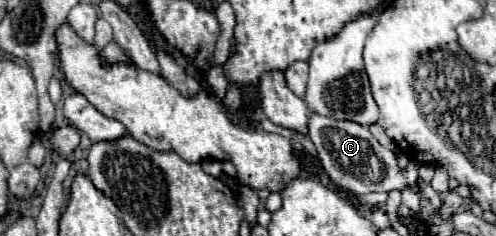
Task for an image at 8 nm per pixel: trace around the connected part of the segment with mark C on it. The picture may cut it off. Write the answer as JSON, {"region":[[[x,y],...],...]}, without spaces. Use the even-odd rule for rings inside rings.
{"region":[[[311,114],[309,120],[309,138],[319,152],[321,166],[329,174],[331,182],[335,182],[345,194],[367,194],[367,192],[391,192],[405,190],[409,186],[417,186],[419,180],[419,164],[409,164],[407,170],[397,166],[395,154],[381,146],[369,128],[355,122],[341,122],[327,116]]]}

